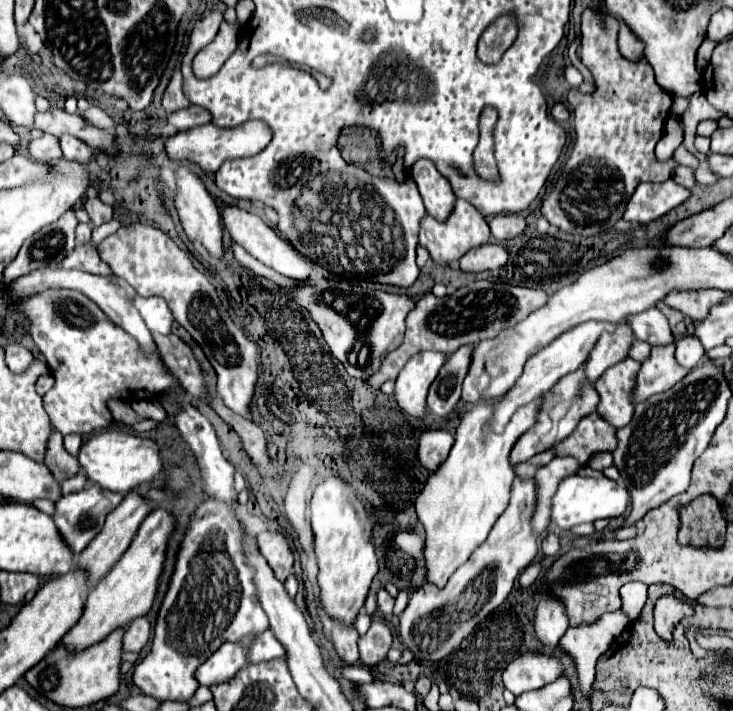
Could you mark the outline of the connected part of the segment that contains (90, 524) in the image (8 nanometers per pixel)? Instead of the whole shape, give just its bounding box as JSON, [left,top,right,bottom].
[53,484,123,554]

